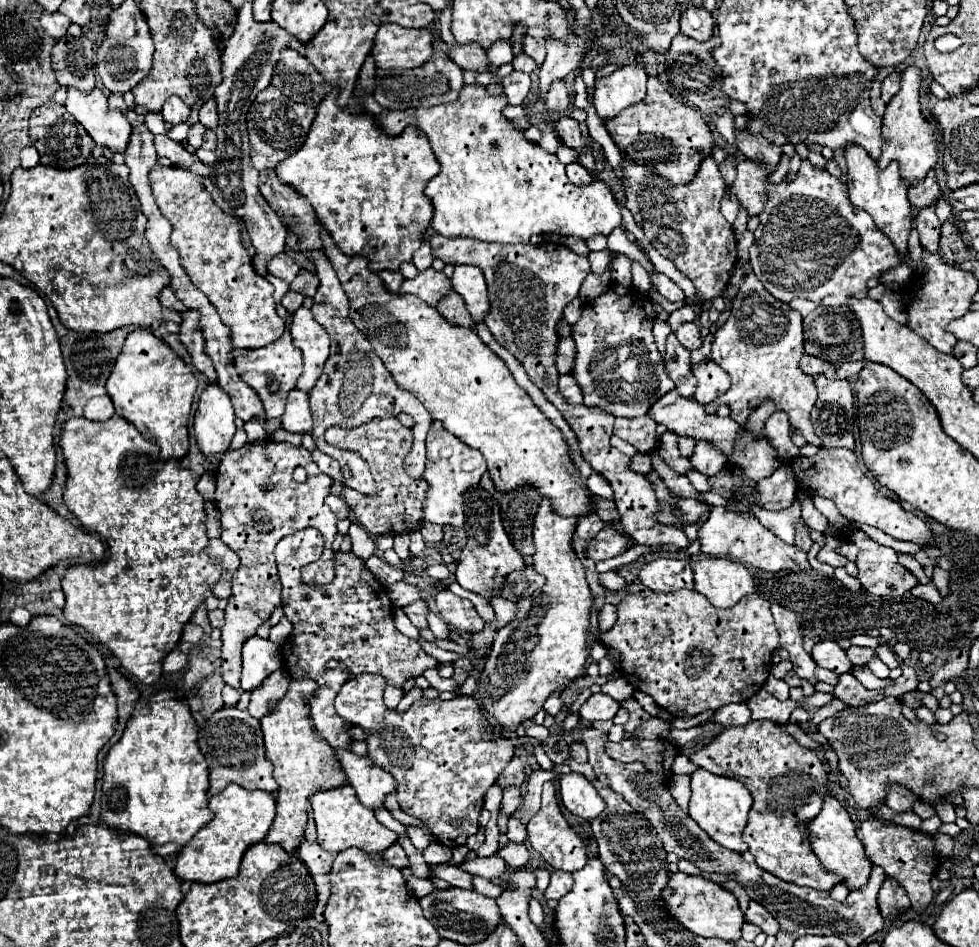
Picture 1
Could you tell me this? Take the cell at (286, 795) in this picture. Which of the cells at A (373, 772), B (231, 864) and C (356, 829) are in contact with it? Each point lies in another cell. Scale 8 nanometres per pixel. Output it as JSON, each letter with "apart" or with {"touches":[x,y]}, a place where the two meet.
{"A":{"touches":[340,767]},"B":{"touches":[274,817]},"C":{"touches":[326,789]}}

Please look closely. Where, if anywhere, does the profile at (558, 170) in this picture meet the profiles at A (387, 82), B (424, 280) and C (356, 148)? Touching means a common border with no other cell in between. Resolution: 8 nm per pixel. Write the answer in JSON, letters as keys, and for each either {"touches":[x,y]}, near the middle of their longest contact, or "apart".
{"A":{"touches":[426,107]},"B":"apart","C":{"touches":[432,152]}}

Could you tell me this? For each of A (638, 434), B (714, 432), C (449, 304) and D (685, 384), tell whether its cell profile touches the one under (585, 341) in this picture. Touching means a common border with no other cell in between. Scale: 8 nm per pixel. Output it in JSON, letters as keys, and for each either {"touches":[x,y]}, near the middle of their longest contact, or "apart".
{"A":{"touches":[630,417]},"B":{"touches":[657,400]},"C":"apart","D":{"touches":[668,374]}}

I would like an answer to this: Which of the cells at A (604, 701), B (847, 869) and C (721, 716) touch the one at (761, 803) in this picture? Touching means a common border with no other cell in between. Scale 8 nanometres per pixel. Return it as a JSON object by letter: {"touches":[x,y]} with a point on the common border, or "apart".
{"A":"apart","B":{"touches":[812,847]},"C":{"touches":[738,725]}}

